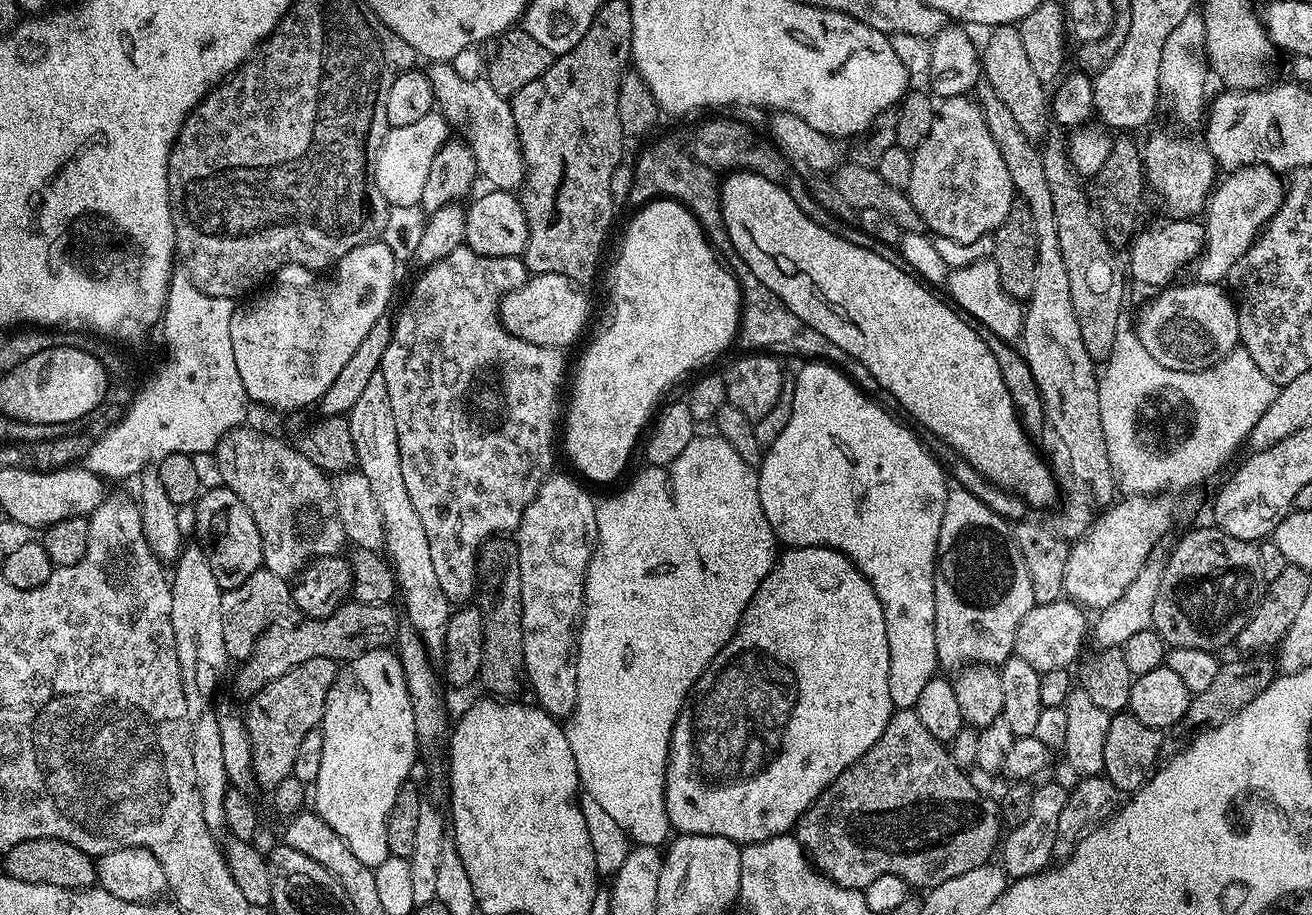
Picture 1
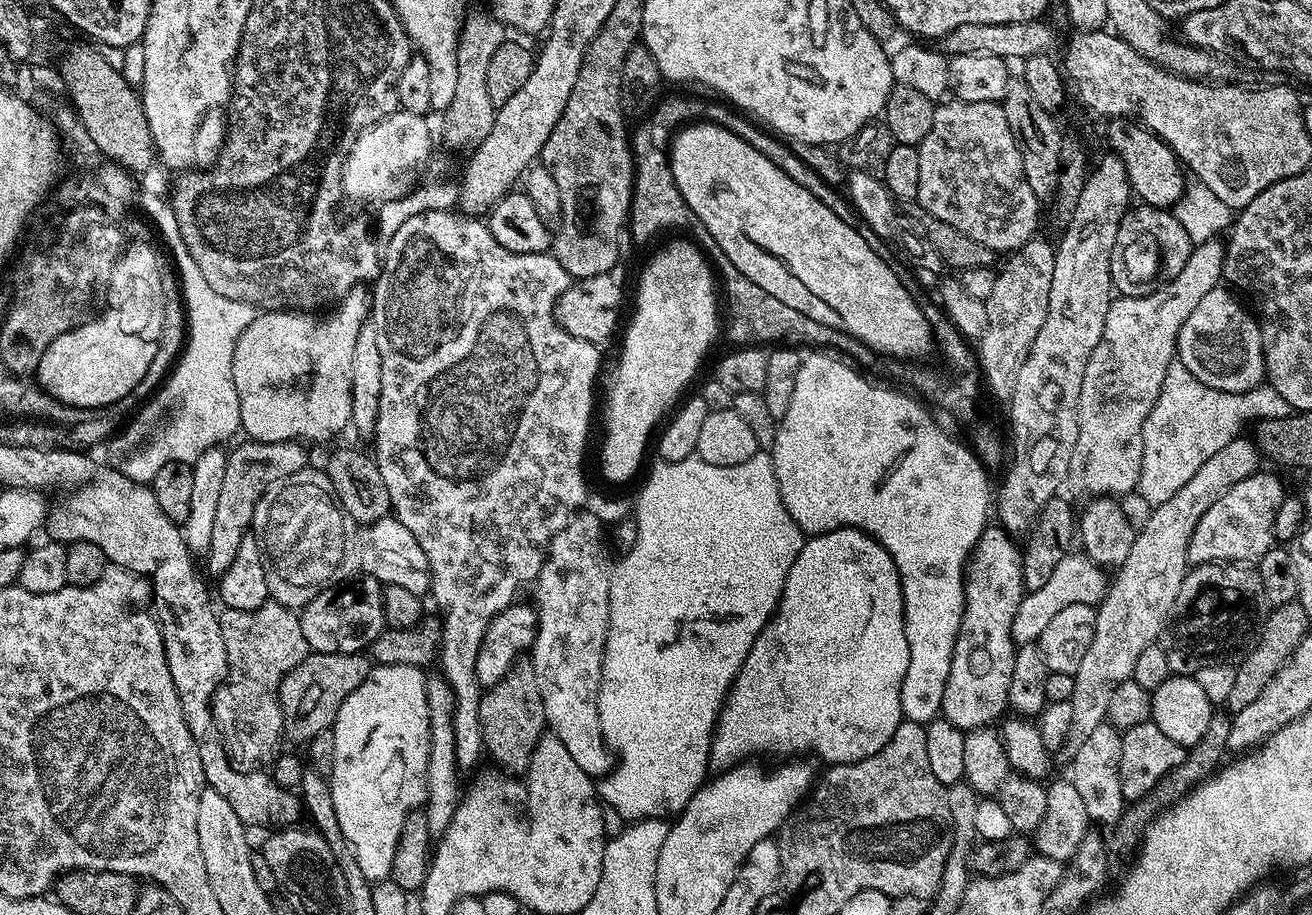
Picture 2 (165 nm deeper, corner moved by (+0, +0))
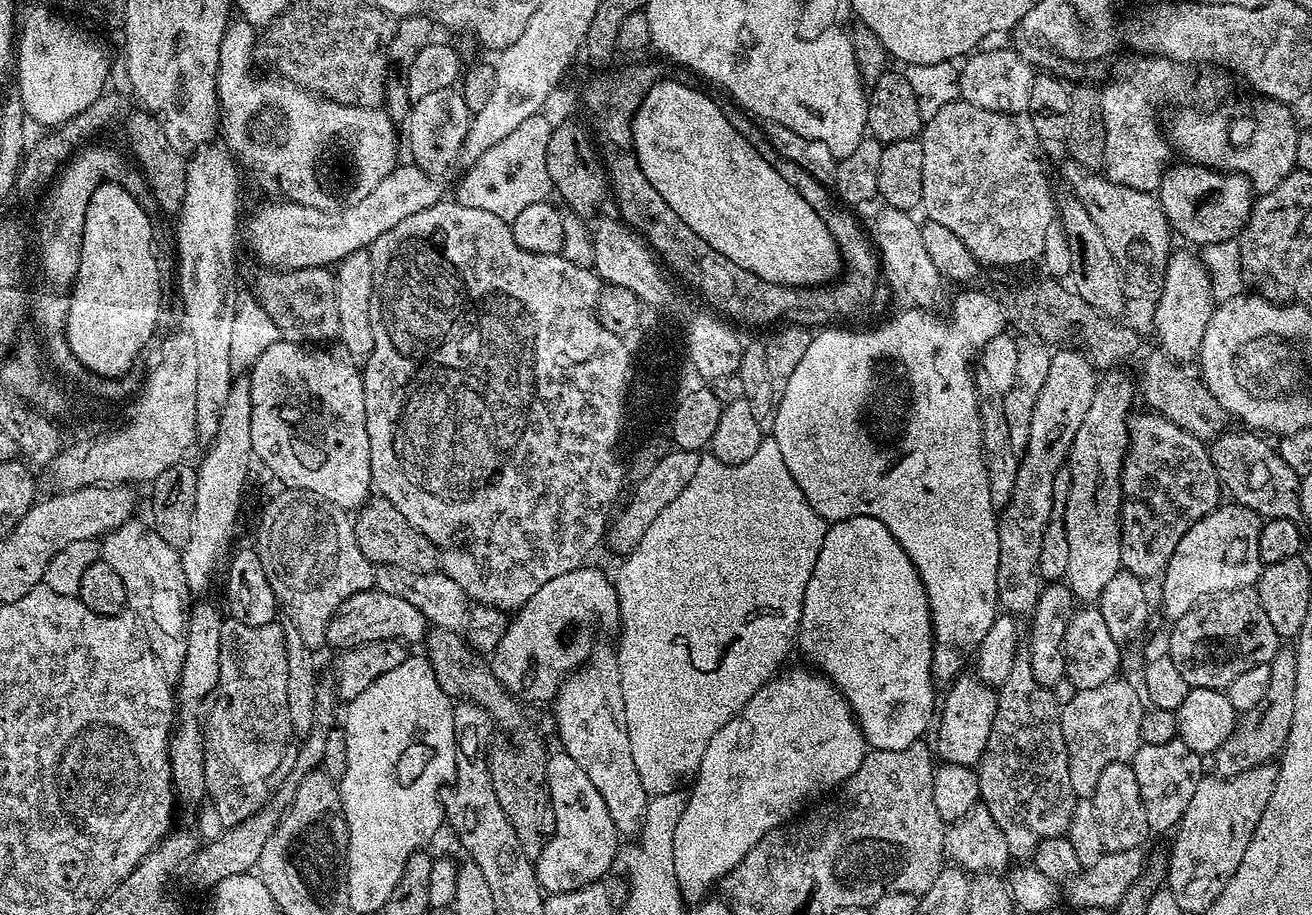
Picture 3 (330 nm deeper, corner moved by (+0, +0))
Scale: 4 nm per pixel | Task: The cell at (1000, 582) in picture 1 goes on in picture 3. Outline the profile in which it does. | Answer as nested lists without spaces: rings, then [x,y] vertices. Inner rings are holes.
[[[961,674],[945,692],[948,693],[945,696],[943,693],[942,707],[938,712],[940,737],[937,738],[936,744],[934,743],[935,751],[939,759],[946,764],[979,765],[984,757],[986,742],[990,738],[990,730],[994,726],[997,689],[984,683],[975,674]]]

